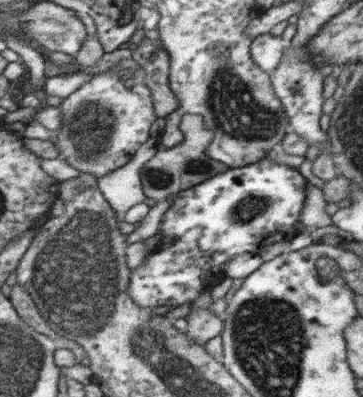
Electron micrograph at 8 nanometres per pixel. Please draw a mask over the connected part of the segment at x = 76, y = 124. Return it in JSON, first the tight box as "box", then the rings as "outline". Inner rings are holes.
{"box":[56,68,157,178],"outline":[[[138,68],[136,78],[130,80],[128,74],[114,75],[110,78],[110,70],[108,74],[100,72],[99,75],[79,86],[72,94],[63,98],[59,104],[62,111],[62,124],[56,131],[59,157],[80,173],[93,174],[97,178],[130,162],[140,145],[149,139],[152,122],[157,119],[150,89],[142,80],[143,73],[142,68]]]}

